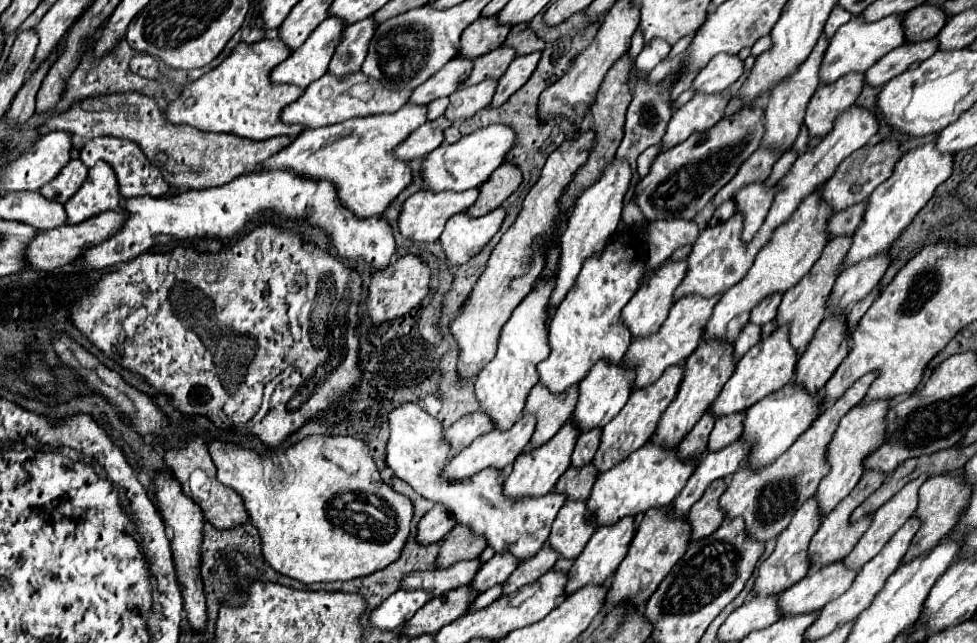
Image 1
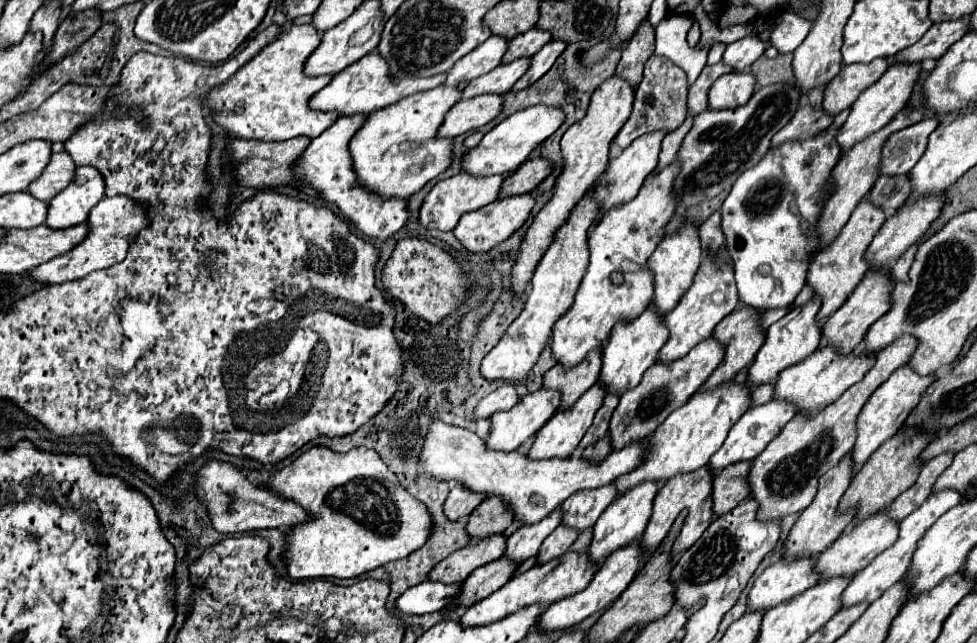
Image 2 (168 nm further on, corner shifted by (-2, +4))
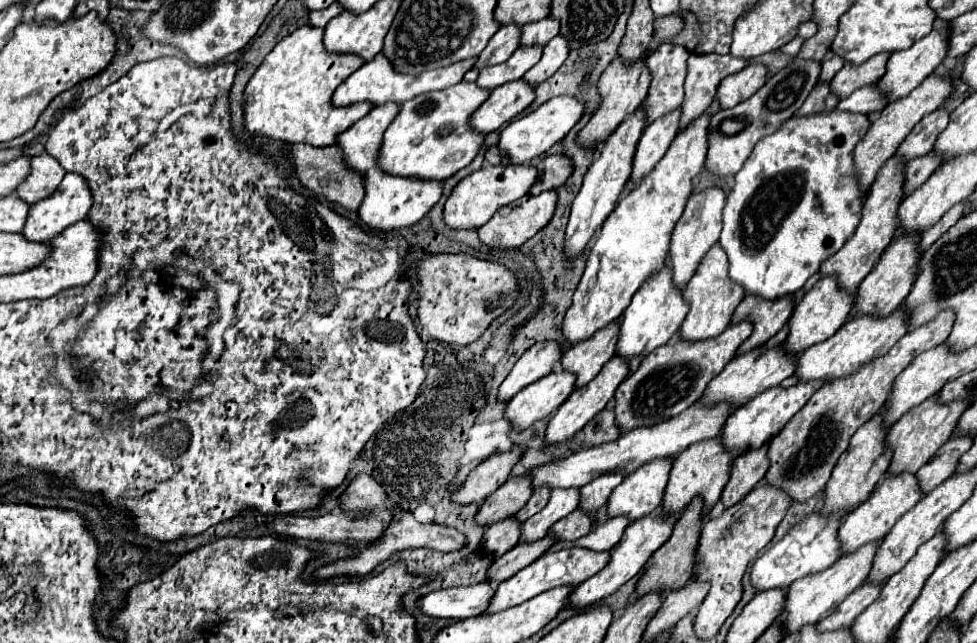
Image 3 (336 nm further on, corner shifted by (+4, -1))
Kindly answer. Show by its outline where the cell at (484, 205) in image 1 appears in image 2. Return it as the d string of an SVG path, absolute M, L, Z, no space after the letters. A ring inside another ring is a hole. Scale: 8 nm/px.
M542 157L528 159L528 163L520 165L514 171L514 175L508 177L508 181L504 181L500 197L530 193L552 173L552 169L554 169L554 163L548 161L548 159L542 159Z

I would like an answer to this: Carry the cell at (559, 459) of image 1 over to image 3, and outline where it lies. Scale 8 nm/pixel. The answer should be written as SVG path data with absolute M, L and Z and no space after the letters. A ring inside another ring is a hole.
M612 358L604 364L604 368L600 370L600 374L590 382L586 384L584 388L578 388L574 390L566 402L556 410L556 414L550 418L548 422L548 428L546 428L546 444L556 444L560 440L570 440L576 432L580 432L600 410L604 410L604 406L608 404L608 400L614 396L618 384L626 378L628 374L628 366L626 362L618 362L618 358Z

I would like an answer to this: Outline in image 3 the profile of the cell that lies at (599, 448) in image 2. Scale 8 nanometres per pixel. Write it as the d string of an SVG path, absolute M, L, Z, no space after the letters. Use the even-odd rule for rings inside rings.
M612 400L608 402L608 406L596 414L586 426L584 426L584 444L586 446L600 446L606 442L612 442L620 436L620 430L616 428L614 422L614 406Z

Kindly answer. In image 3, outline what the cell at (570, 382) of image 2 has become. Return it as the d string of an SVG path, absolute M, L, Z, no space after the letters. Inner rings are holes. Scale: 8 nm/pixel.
M618 322L614 326L606 326L606 330L594 334L594 338L572 346L562 356L562 370L568 370L576 376L574 388L584 388L614 356L614 338L618 338Z

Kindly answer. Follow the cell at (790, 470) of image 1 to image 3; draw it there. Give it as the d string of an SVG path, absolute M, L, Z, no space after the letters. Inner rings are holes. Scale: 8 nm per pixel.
M942 312L932 322L904 334L888 354L878 358L866 366L866 370L858 370L850 378L842 378L842 382L830 382L830 386L822 386L812 394L812 398L798 410L790 422L776 434L768 444L768 460L770 468L764 476L766 484L786 492L792 502L806 502L808 498L816 496L828 482L832 468L838 456L846 450L848 440L852 434L866 424L874 414L880 412L882 402L890 390L890 382L922 352L942 344L954 324L954 314Z

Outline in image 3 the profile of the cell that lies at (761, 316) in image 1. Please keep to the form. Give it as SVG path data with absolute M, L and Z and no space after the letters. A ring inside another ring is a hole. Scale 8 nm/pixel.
M834 110L804 118L794 116L770 134L770 138L758 142L746 166L736 174L736 184L726 198L722 212L724 228L720 234L720 246L726 250L730 262L728 274L746 294L776 300L798 292L806 280L820 270L822 262L838 252L856 230L864 200L854 182L852 150L866 132L866 126L870 126L866 114Z

